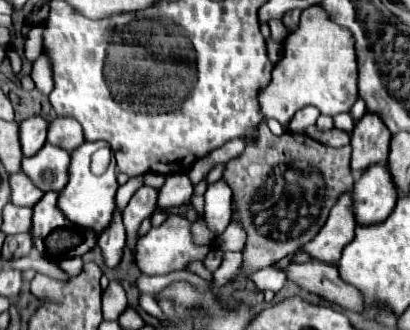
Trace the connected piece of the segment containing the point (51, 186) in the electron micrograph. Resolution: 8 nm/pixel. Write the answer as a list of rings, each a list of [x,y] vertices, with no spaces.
[[[44,144],[38,154],[22,158],[22,172],[42,192],[60,192],[66,184],[66,164],[70,164],[70,154],[52,144]]]

